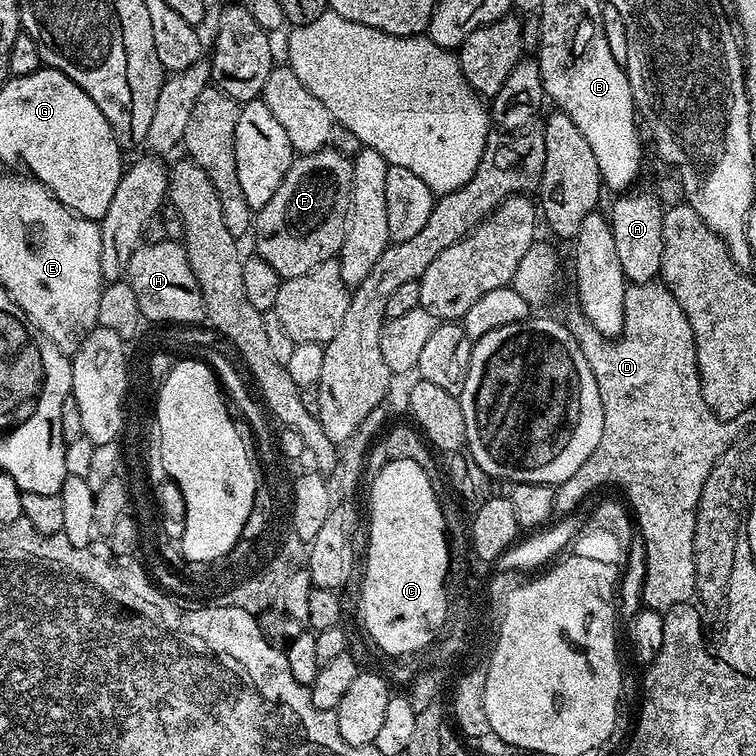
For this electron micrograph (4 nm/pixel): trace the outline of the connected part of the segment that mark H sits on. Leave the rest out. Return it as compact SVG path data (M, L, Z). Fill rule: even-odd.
M172 238L161 239L157 244L141 243L134 250L126 269L127 287L134 290L140 312L154 317L157 325L180 323L196 326L196 323L204 320L204 303L202 290L198 290L198 278L194 278L194 270L190 270L183 243Z

